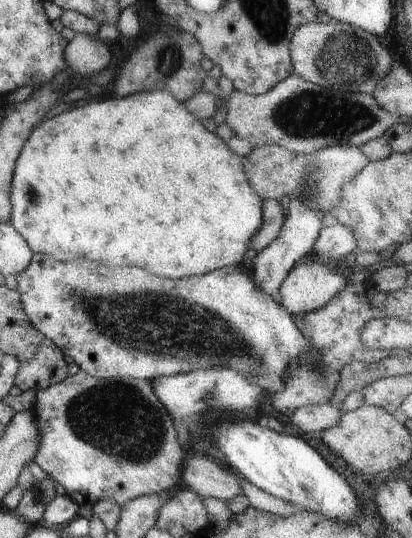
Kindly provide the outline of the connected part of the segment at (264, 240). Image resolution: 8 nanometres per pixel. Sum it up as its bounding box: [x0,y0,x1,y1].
[249,199,286,251]

